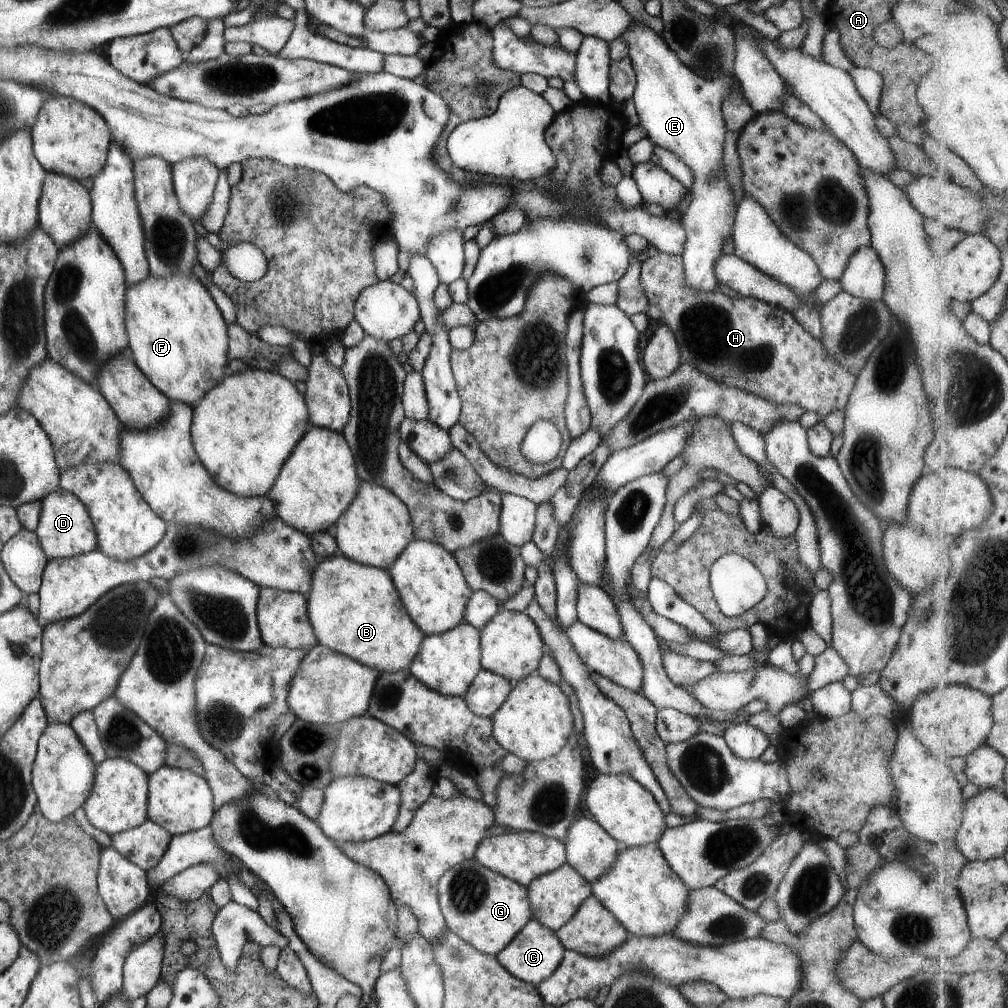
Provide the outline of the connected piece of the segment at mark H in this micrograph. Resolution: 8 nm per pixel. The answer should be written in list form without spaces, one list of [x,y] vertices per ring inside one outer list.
[[[655,250],[650,253],[649,257],[641,263],[641,283],[649,300],[650,305],[657,306],[662,310],[662,322],[666,324],[674,336],[676,336],[676,342],[680,346],[680,354],[682,361],[688,364],[694,364],[700,372],[704,372],[706,376],[712,376],[714,380],[722,382],[722,384],[730,384],[732,388],[742,388],[746,392],[752,392],[758,396],[764,396],[766,400],[772,400],[777,404],[796,404],[800,408],[804,408],[806,411],[816,412],[820,415],[820,418],[828,416],[830,412],[836,412],[836,410],[845,410],[846,404],[848,404],[848,398],[850,398],[850,392],[856,384],[856,378],[858,376],[855,373],[850,372],[848,368],[840,366],[822,346],[822,342],[810,335],[796,320],[796,317],[791,312],[786,312],[782,308],[772,306],[771,304],[756,300],[752,297],[736,297],[732,298],[726,296],[720,290],[714,292],[702,292],[702,290],[696,290],[696,288],[690,288],[684,283],[684,262],[682,253],[679,254],[668,254],[662,251]]]

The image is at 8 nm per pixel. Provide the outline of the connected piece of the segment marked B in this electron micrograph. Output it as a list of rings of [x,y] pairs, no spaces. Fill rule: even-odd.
[[[340,551],[328,558],[320,558],[316,572],[312,572],[312,588],[308,592],[308,616],[318,643],[374,668],[379,674],[409,670],[414,656],[420,652],[424,631],[410,618],[399,592],[387,570],[360,564],[346,558]]]

